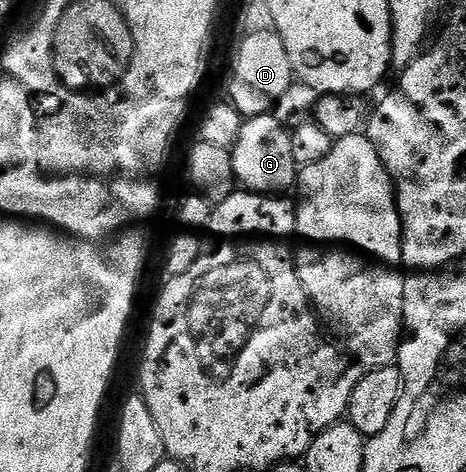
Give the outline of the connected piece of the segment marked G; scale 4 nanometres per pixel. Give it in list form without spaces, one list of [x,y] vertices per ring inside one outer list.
[[[273,115],[248,117],[241,127],[241,135],[231,150],[236,182],[244,190],[264,195],[279,195],[297,181],[297,167],[293,163],[293,143],[288,129]]]

